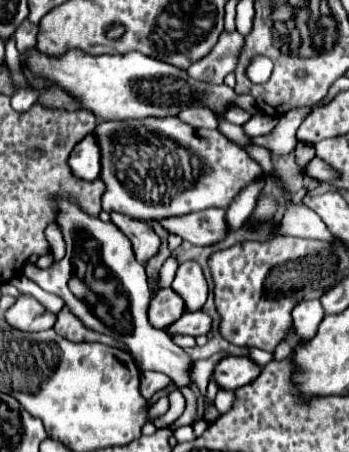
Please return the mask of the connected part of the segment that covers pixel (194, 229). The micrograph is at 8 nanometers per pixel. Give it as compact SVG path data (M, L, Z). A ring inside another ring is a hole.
M205 209L189 213L185 217L163 219L161 225L193 245L215 245L229 235L229 225L225 221L225 209Z

